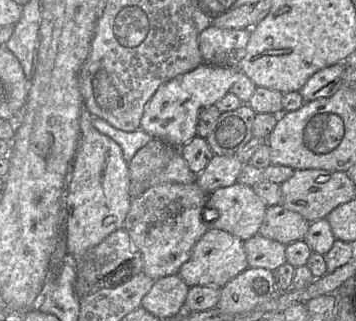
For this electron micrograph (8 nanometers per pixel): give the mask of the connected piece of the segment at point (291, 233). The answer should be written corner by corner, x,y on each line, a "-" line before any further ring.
282,204
267,206
258,234
288,245
303,240
310,222
299,213
286,209

